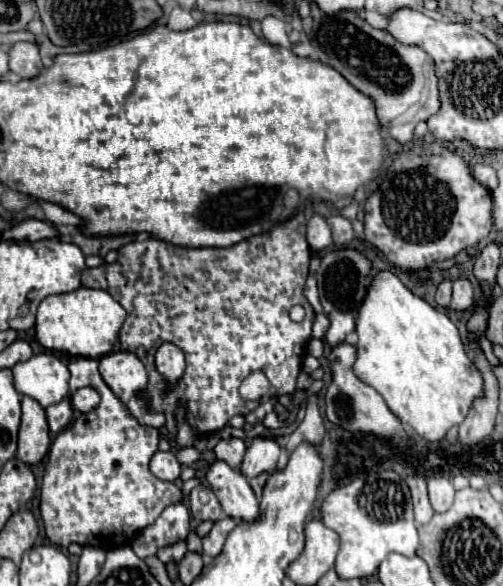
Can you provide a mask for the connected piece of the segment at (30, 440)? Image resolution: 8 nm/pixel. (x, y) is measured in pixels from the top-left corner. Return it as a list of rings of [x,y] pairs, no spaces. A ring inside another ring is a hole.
[[[24,395],[16,457],[28,465],[36,465],[47,456],[50,446],[51,435],[44,407],[36,399]]]

